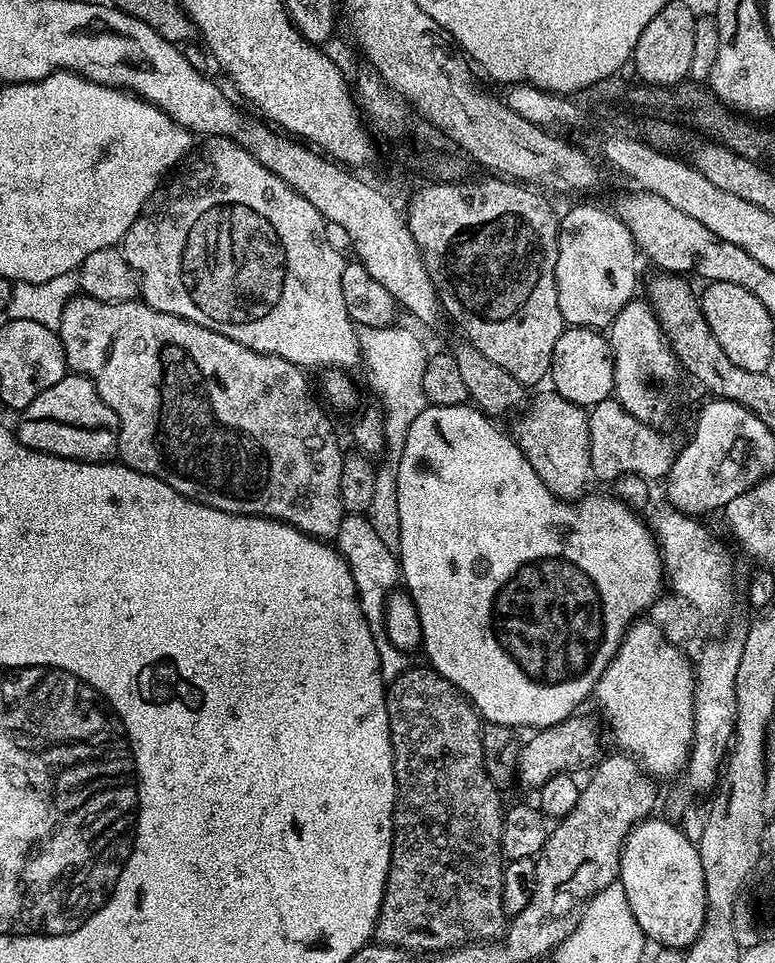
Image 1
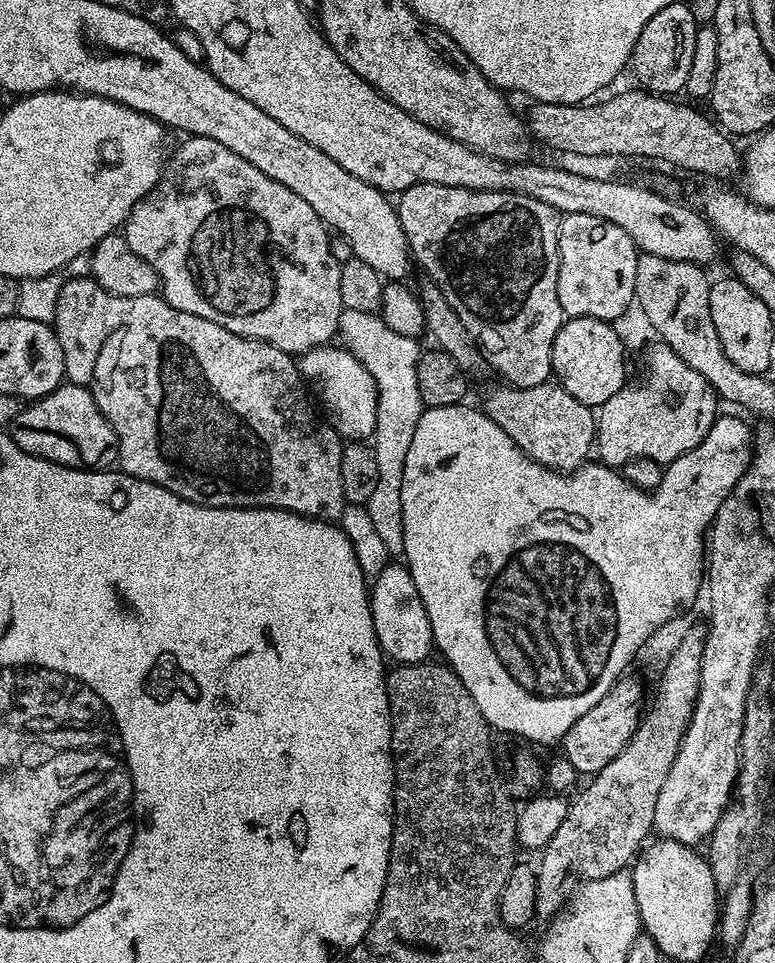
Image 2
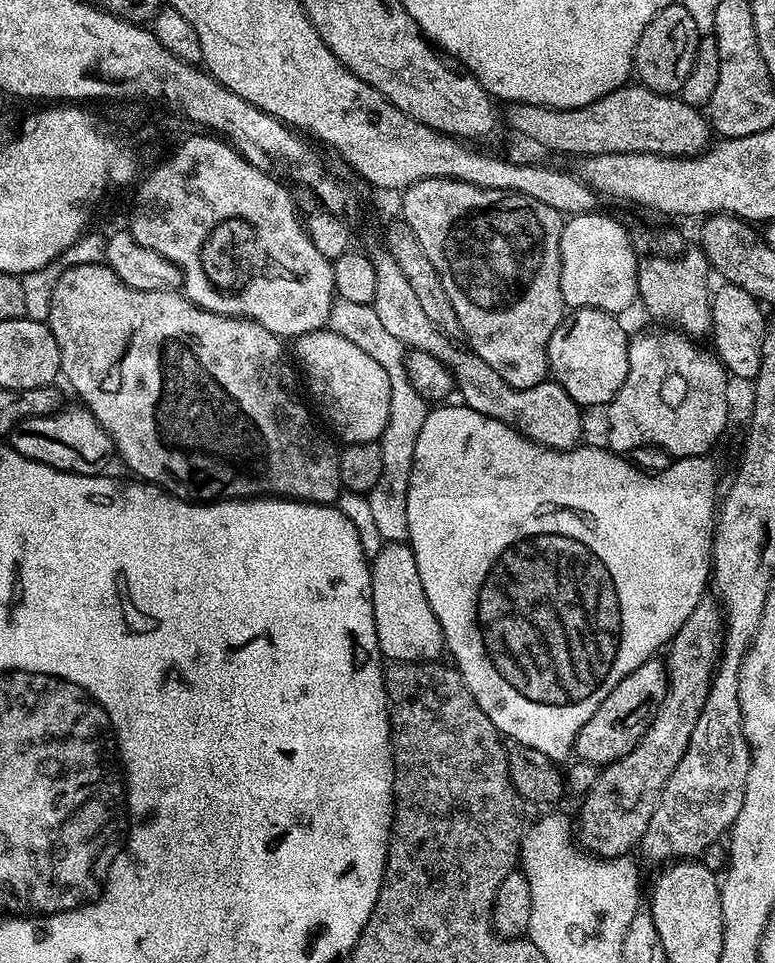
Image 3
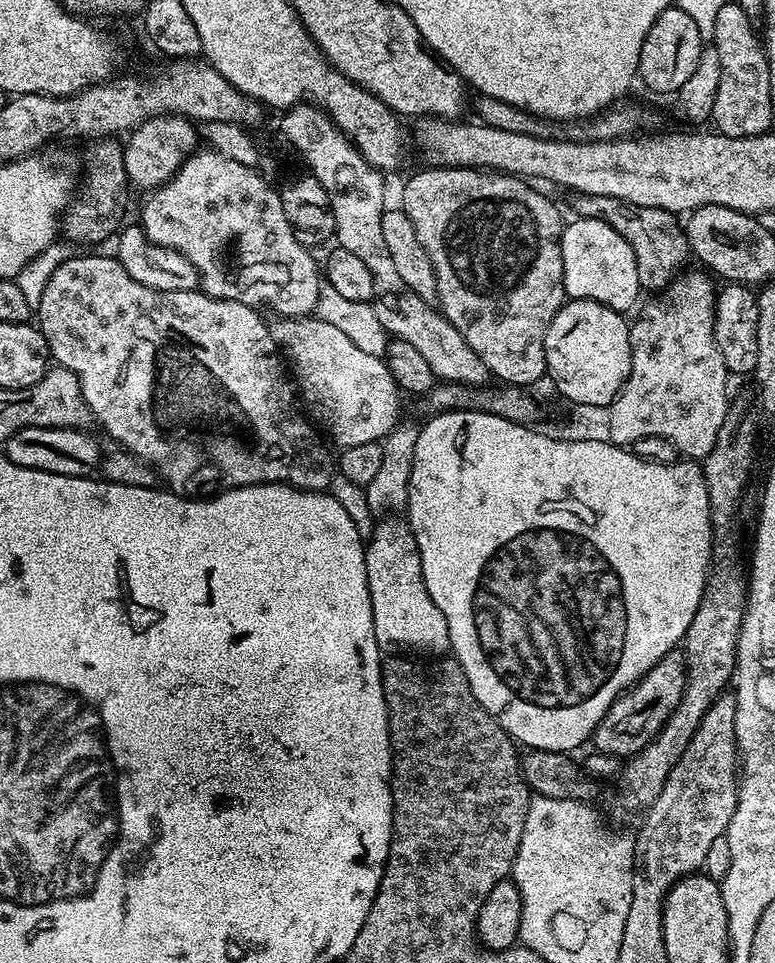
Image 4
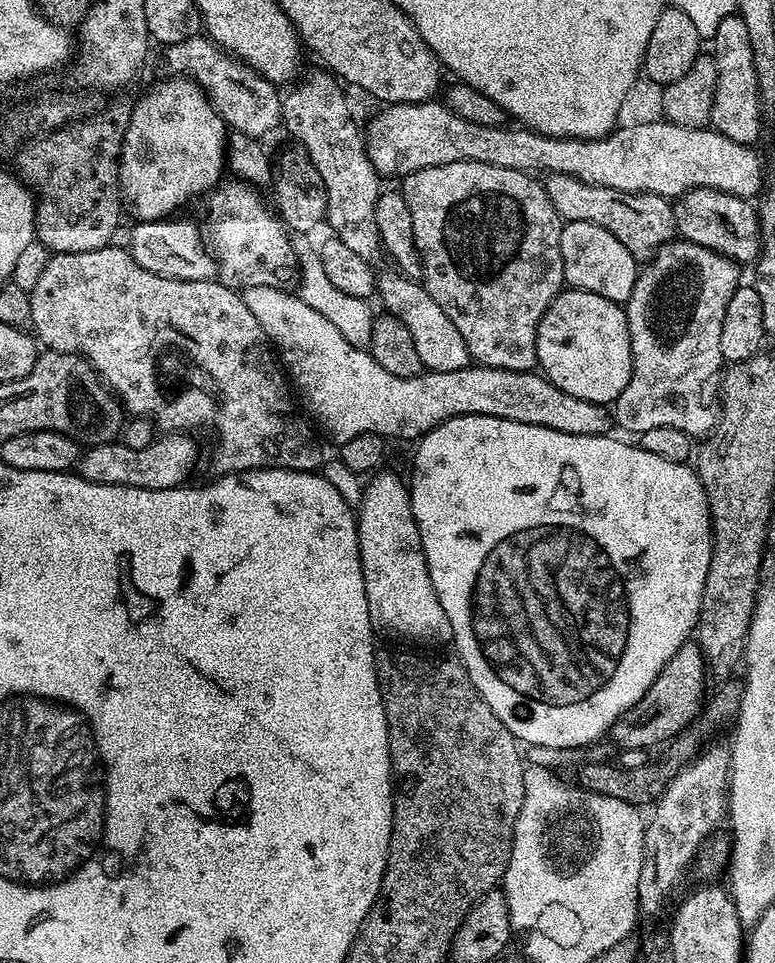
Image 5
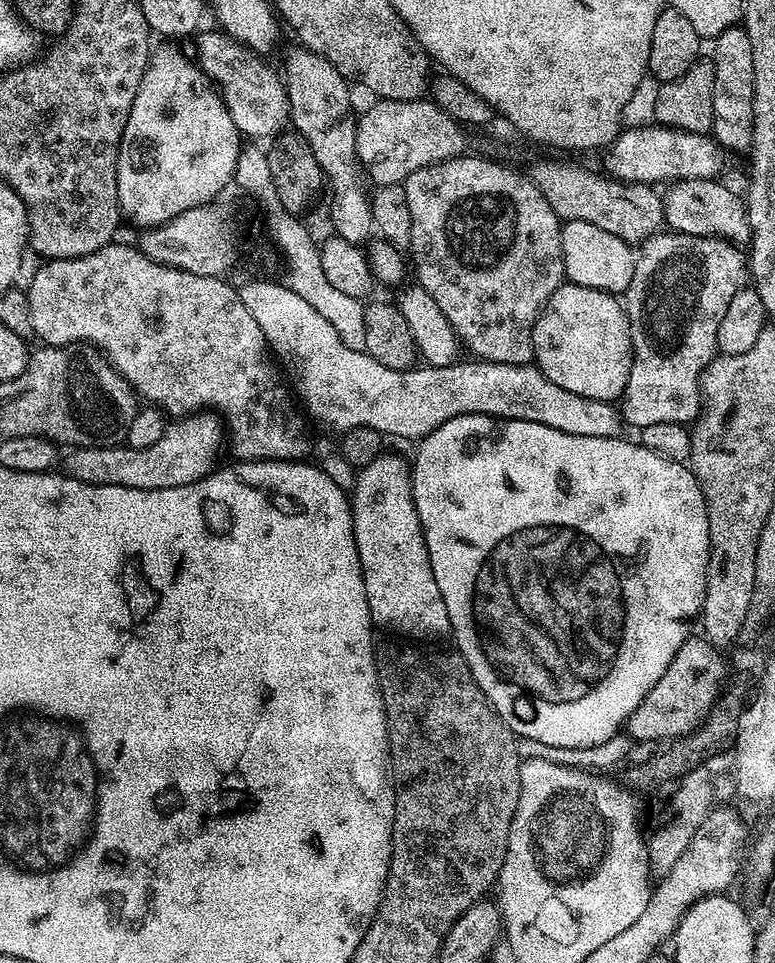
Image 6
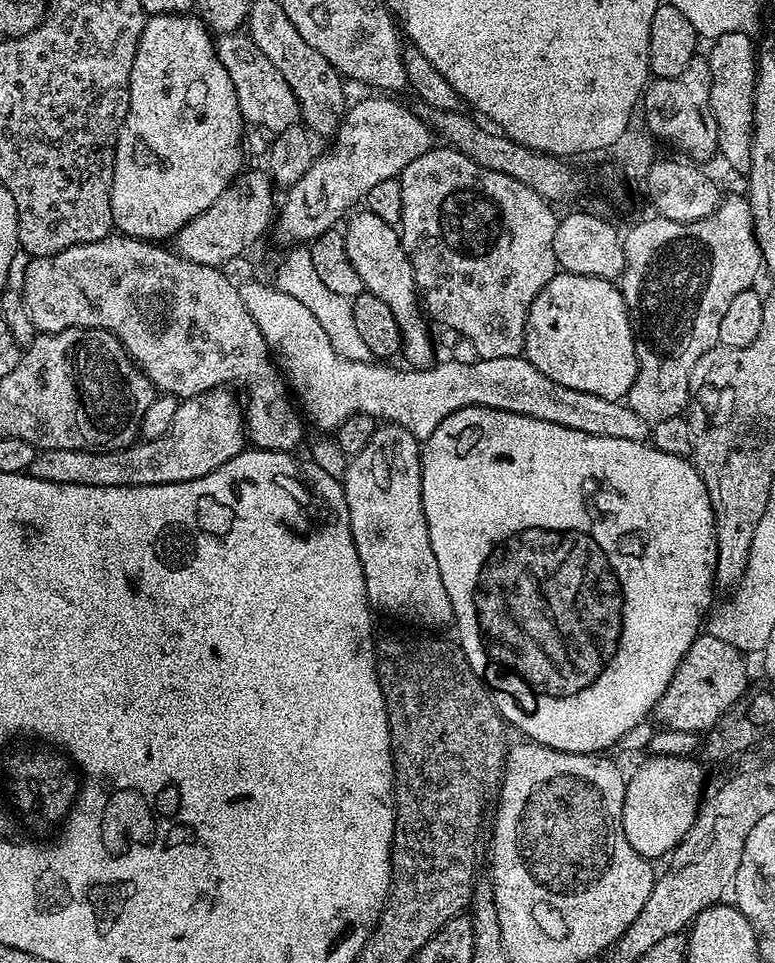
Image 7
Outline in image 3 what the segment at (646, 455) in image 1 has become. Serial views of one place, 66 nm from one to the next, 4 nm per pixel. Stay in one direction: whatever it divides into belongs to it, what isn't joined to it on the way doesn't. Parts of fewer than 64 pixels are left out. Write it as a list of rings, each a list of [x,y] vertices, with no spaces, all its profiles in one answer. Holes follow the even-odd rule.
[[[676,330],[648,332],[645,336],[633,335],[628,341],[628,373],[626,382],[607,405],[607,447],[617,454],[631,454],[636,448],[652,445],[672,458],[706,456],[720,440],[728,424],[729,373],[711,351],[695,348],[689,337]]]

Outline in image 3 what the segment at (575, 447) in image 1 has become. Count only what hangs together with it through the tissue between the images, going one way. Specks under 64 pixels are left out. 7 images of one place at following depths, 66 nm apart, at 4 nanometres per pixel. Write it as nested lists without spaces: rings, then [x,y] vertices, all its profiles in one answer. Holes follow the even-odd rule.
[[[471,350],[460,356],[460,372],[464,372],[464,391],[458,396],[464,407],[509,424],[543,448],[567,450],[581,443],[580,431],[584,428],[584,420],[580,417],[581,405],[576,404],[555,379],[546,379],[538,386],[515,388],[498,378],[498,374],[494,374],[494,370],[490,370],[490,366],[486,366],[486,362]]]

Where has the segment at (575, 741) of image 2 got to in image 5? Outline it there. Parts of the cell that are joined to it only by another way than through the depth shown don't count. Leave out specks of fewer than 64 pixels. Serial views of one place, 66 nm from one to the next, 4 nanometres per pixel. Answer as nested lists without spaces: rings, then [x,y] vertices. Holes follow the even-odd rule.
[[[689,642],[662,666],[658,678],[654,678],[652,685],[646,690],[646,694],[624,715],[616,719],[616,723],[610,729],[611,739],[620,743],[621,749],[647,748],[655,749],[656,743],[667,742],[678,733],[683,732],[702,711],[705,703],[704,683],[710,677],[709,669],[706,667],[703,652],[700,645]]]

